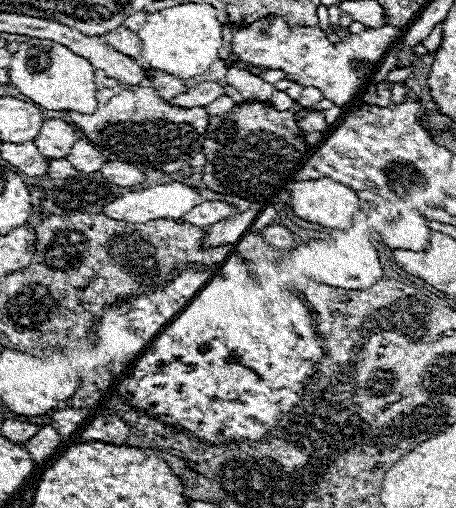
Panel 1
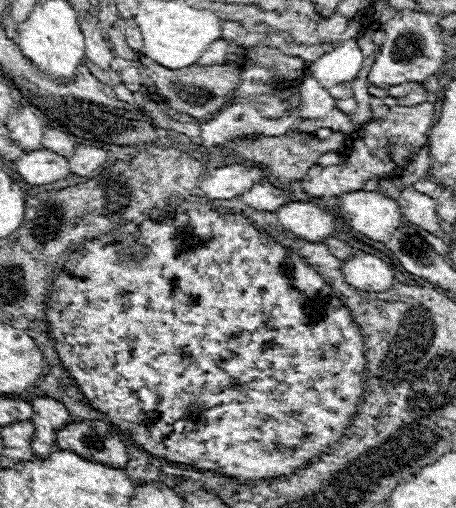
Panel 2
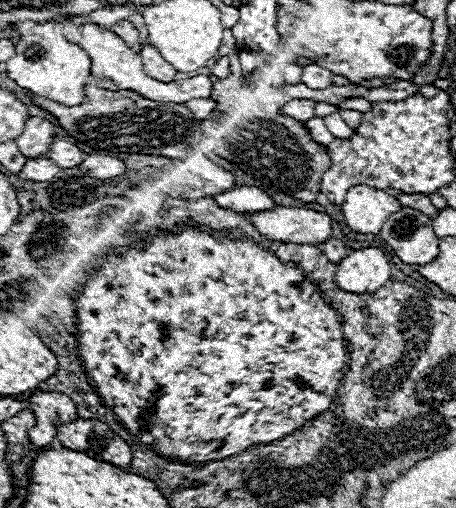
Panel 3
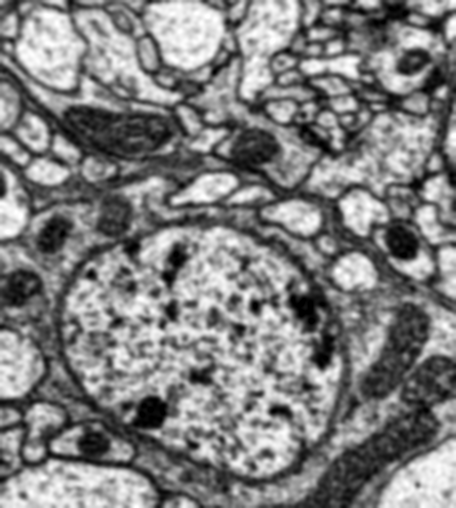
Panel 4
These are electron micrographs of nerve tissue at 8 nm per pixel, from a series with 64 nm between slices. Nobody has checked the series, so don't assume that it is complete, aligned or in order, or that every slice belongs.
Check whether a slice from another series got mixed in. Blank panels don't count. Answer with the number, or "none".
none

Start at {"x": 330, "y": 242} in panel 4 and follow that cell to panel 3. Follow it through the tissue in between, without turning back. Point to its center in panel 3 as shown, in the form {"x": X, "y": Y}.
{"x": 337, "y": 252}

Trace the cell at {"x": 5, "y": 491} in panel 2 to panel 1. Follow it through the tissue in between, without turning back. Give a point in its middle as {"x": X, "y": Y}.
{"x": 112, "y": 504}

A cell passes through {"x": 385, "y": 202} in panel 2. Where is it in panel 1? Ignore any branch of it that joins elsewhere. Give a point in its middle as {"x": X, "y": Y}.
{"x": 328, "y": 202}

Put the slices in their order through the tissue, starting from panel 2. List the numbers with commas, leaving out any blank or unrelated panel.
2, 4, 3, 1

